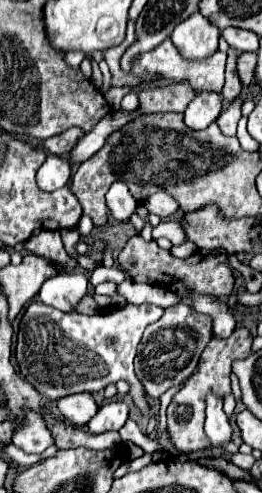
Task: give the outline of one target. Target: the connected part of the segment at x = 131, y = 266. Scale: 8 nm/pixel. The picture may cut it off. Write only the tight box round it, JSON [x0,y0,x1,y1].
[117,235,235,297]

